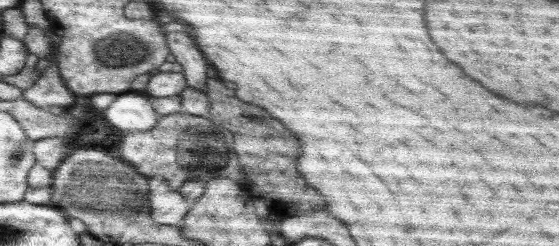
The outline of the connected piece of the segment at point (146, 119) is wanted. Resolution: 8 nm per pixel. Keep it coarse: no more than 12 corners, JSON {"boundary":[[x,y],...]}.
{"boundary":[[117,94],[103,112],[107,124],[126,131],[151,130],[160,119],[150,96]]}

